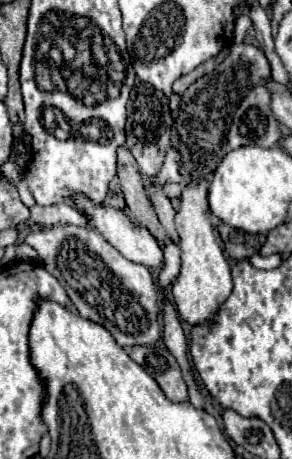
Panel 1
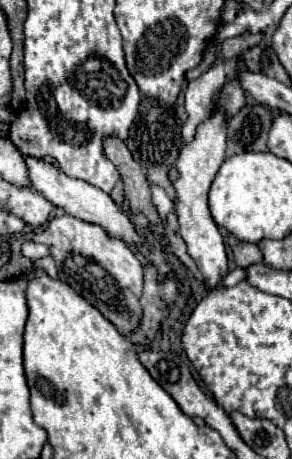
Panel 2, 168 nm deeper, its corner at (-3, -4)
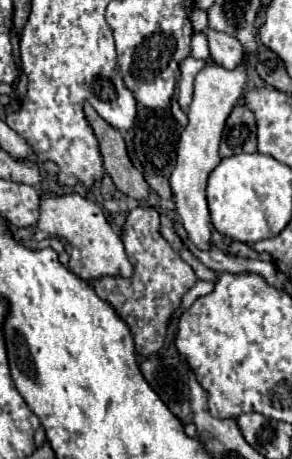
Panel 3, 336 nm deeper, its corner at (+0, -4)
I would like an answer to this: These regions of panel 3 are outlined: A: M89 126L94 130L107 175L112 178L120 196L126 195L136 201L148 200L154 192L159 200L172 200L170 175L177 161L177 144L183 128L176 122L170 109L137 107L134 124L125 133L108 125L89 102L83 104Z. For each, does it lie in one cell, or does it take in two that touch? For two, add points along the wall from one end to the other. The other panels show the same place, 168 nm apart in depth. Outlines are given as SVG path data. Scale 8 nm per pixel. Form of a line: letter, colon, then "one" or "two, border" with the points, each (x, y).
A: two, border (123, 133), (122, 137), (127, 156), (152, 191)

